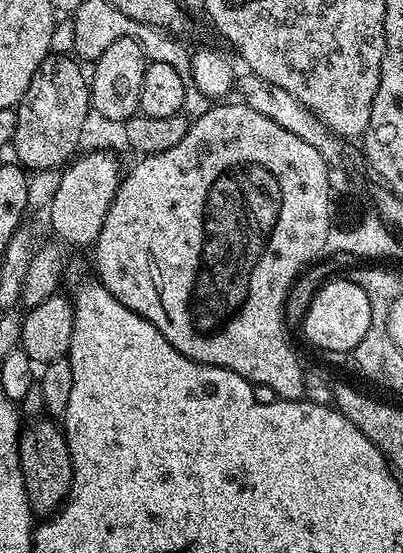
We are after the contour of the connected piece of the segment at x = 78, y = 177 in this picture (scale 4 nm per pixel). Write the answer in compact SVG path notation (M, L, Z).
M93 150L90 154L83 154L74 157L60 171L59 188L47 209L54 232L69 246L96 243L103 228L103 220L115 200L123 177L120 164L107 151Z

